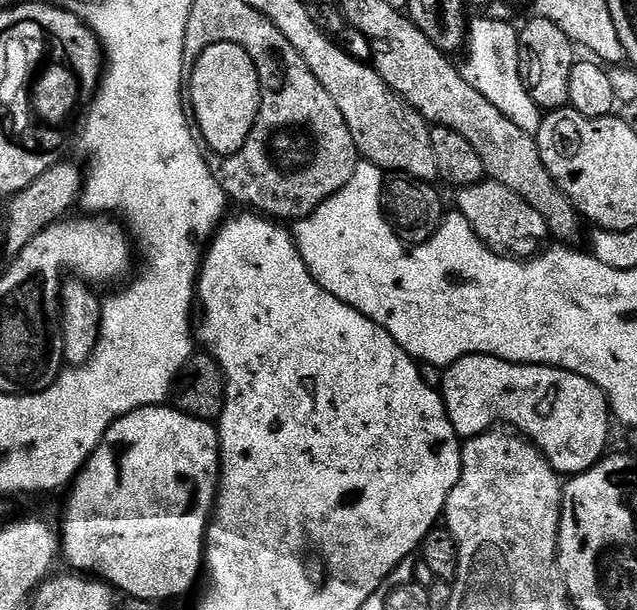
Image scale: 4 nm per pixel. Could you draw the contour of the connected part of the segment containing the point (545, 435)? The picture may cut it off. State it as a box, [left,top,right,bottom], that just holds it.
[441,353,613,475]

